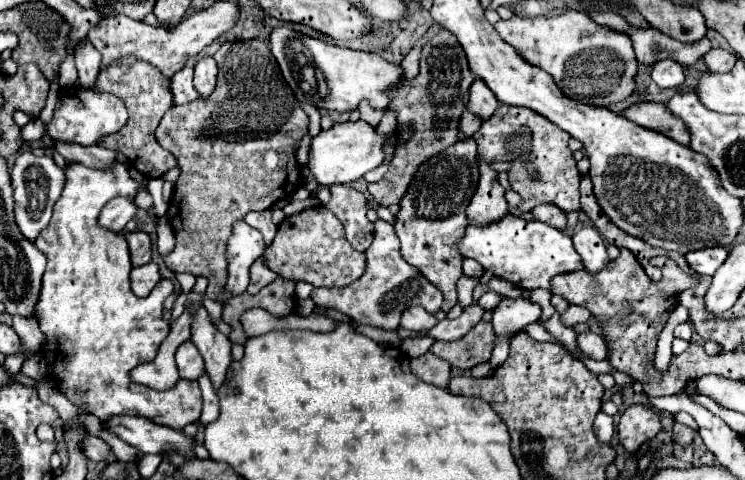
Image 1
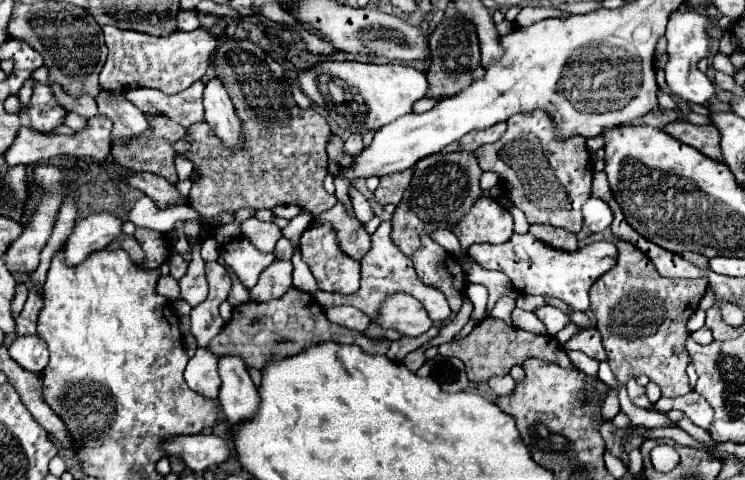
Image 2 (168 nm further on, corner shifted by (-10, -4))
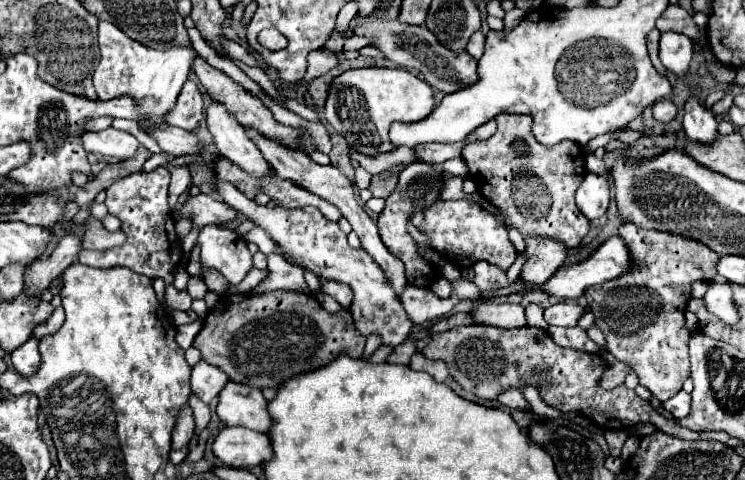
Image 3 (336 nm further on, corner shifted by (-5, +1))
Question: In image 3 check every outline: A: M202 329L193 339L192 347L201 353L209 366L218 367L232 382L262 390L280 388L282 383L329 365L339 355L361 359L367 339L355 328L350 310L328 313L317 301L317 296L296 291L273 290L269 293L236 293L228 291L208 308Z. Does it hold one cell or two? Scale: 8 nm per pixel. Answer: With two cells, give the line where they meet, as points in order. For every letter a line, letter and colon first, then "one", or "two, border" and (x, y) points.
A: one

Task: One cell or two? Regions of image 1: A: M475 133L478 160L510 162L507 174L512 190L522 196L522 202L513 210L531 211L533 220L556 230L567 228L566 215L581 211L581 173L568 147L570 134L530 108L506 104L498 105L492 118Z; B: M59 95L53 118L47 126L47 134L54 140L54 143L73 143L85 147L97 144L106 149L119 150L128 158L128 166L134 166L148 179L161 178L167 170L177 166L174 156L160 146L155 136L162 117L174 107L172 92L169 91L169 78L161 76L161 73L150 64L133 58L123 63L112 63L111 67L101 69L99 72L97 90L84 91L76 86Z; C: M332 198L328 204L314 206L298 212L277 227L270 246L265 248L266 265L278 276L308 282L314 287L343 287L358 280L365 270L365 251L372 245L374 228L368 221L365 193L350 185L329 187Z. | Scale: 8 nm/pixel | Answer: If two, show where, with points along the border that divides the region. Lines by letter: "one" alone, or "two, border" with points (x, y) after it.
A: two, border (530, 210), (541, 203), (551, 203), (558, 207), (565, 215)
B: two, border (97, 90), (115, 95), (127, 112), (123, 125), (117, 131), (103, 136), (97, 143)
C: two, border (323, 207), (341, 223), (344, 238), (357, 251), (364, 253)

